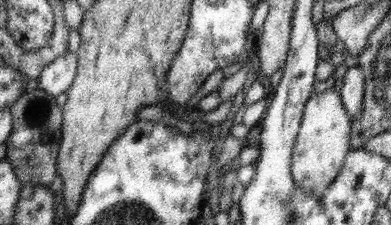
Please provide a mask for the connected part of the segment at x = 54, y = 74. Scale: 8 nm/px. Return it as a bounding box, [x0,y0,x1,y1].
[38,52,77,97]

